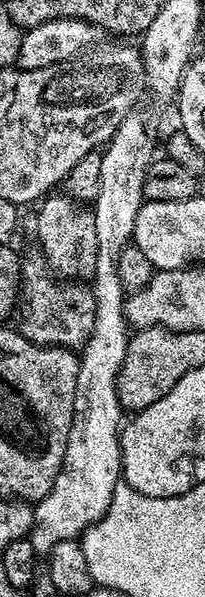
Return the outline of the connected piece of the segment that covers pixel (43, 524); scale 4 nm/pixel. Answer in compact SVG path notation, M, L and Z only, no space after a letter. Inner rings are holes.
M140 109L128 111L121 125L115 130L115 136L106 144L102 152L100 192L93 202L95 224L97 225L97 269L93 276L93 290L96 299L96 320L92 335L84 344L79 355L79 372L75 386L73 401L73 425L69 433L69 441L65 445L65 457L61 465L61 473L57 473L57 481L53 481L53 489L45 498L34 504L35 523L29 532L29 538L36 556L45 557L53 549L53 545L61 545L61 541L78 540L88 527L92 527L103 518L113 499L115 487L121 482L123 454L119 448L121 424L125 412L117 397L117 377L121 373L121 365L125 361L129 324L123 311L125 288L119 276L119 258L124 247L132 242L135 233L137 213L143 208L143 182L147 171L156 158L155 135L151 132L151 119Z

